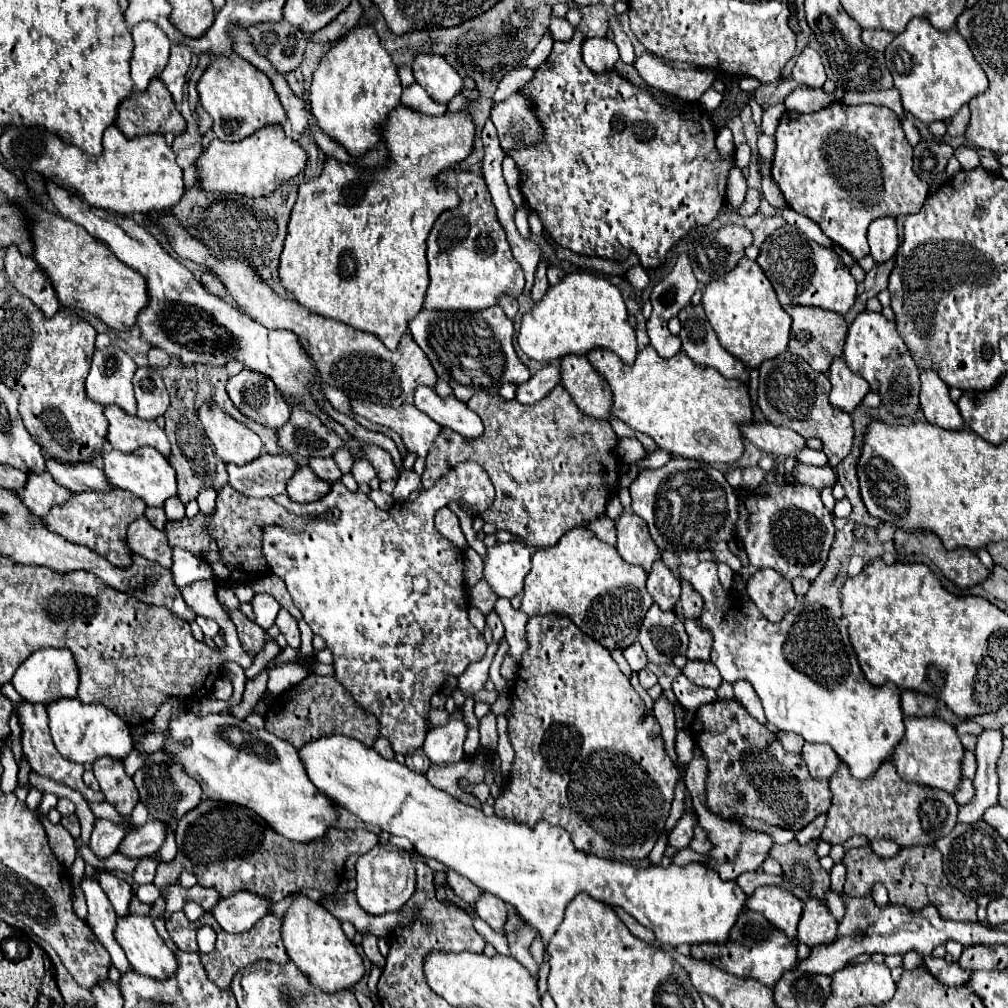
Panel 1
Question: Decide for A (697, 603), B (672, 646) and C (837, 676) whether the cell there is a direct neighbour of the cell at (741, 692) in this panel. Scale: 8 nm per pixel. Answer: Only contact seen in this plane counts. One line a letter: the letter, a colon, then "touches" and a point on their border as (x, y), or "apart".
A: apart
B: apart
C: touches (756, 693)

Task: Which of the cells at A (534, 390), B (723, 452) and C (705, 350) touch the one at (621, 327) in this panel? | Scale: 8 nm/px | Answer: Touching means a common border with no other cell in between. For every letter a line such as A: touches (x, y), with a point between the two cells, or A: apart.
A: touches (550, 363)
B: touches (615, 354)
C: apart

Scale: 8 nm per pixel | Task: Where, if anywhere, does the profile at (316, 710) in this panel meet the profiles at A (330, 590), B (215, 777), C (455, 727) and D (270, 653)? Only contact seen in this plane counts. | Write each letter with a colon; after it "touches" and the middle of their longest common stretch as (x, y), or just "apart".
A: touches (358, 705)
B: touches (281, 738)
C: apart
D: apart

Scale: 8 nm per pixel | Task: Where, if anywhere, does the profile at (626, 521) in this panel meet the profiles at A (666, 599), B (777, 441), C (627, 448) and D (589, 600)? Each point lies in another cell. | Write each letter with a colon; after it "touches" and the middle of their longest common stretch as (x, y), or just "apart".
A: touches (653, 565)
B: apart
C: apart
D: touches (630, 562)

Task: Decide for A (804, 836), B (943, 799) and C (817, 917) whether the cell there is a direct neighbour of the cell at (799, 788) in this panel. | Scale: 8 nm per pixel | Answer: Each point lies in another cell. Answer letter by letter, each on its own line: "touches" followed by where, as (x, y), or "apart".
A: touches (811, 821)
B: touches (830, 797)
C: apart

